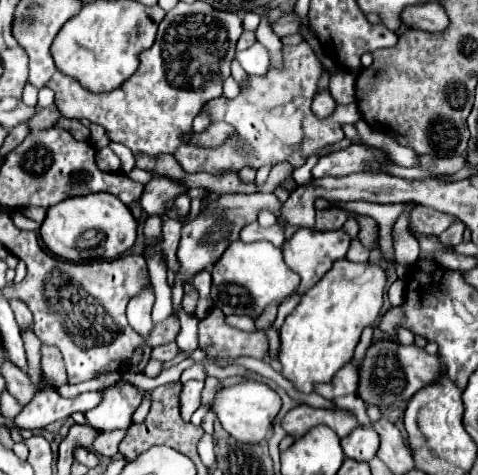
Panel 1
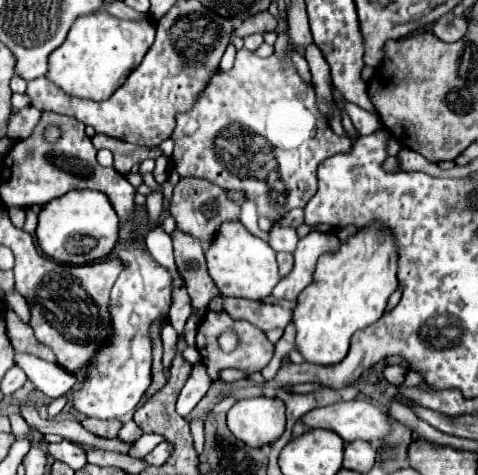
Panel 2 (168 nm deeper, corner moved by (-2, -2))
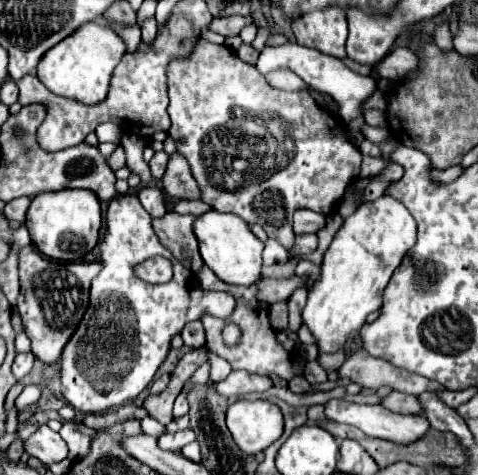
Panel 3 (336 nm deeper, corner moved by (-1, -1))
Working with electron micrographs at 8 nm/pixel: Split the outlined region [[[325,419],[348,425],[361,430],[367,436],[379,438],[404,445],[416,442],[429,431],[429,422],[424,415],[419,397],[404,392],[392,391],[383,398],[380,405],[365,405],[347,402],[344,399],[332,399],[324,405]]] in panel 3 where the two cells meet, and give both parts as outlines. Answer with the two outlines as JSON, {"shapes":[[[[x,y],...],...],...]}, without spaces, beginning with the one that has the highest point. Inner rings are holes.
{"shapes":[[[[392,391],[388,396],[383,398],[380,405],[402,415],[424,415],[423,405],[419,401],[419,397],[412,394],[404,394],[404,392]]],[[[332,399],[324,405],[325,419],[339,423],[339,425],[348,425],[361,430],[367,436],[379,438],[404,445],[416,442],[429,431],[429,422],[425,415],[402,415],[391,412],[383,405],[365,405],[353,402],[347,402],[344,399]]]]}

